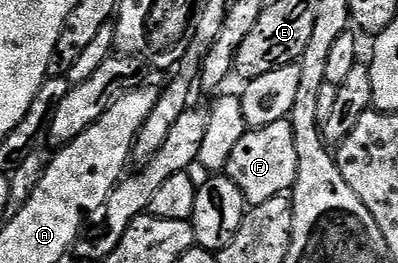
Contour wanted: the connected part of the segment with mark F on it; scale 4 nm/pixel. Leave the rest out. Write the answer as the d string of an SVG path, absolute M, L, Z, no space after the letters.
M291 119L279 120L270 126L245 131L230 150L223 171L242 190L249 205L261 204L275 196L283 196L291 189L298 174L298 149L294 147Z

